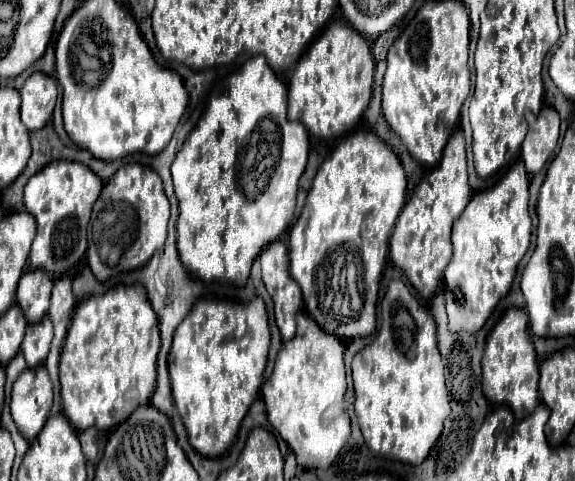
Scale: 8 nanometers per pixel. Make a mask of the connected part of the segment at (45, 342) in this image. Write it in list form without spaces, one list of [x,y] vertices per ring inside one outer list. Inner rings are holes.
[[[47,316],[41,322],[27,324],[27,332],[21,344],[27,366],[39,366],[45,362],[51,338],[53,338],[53,324]]]

